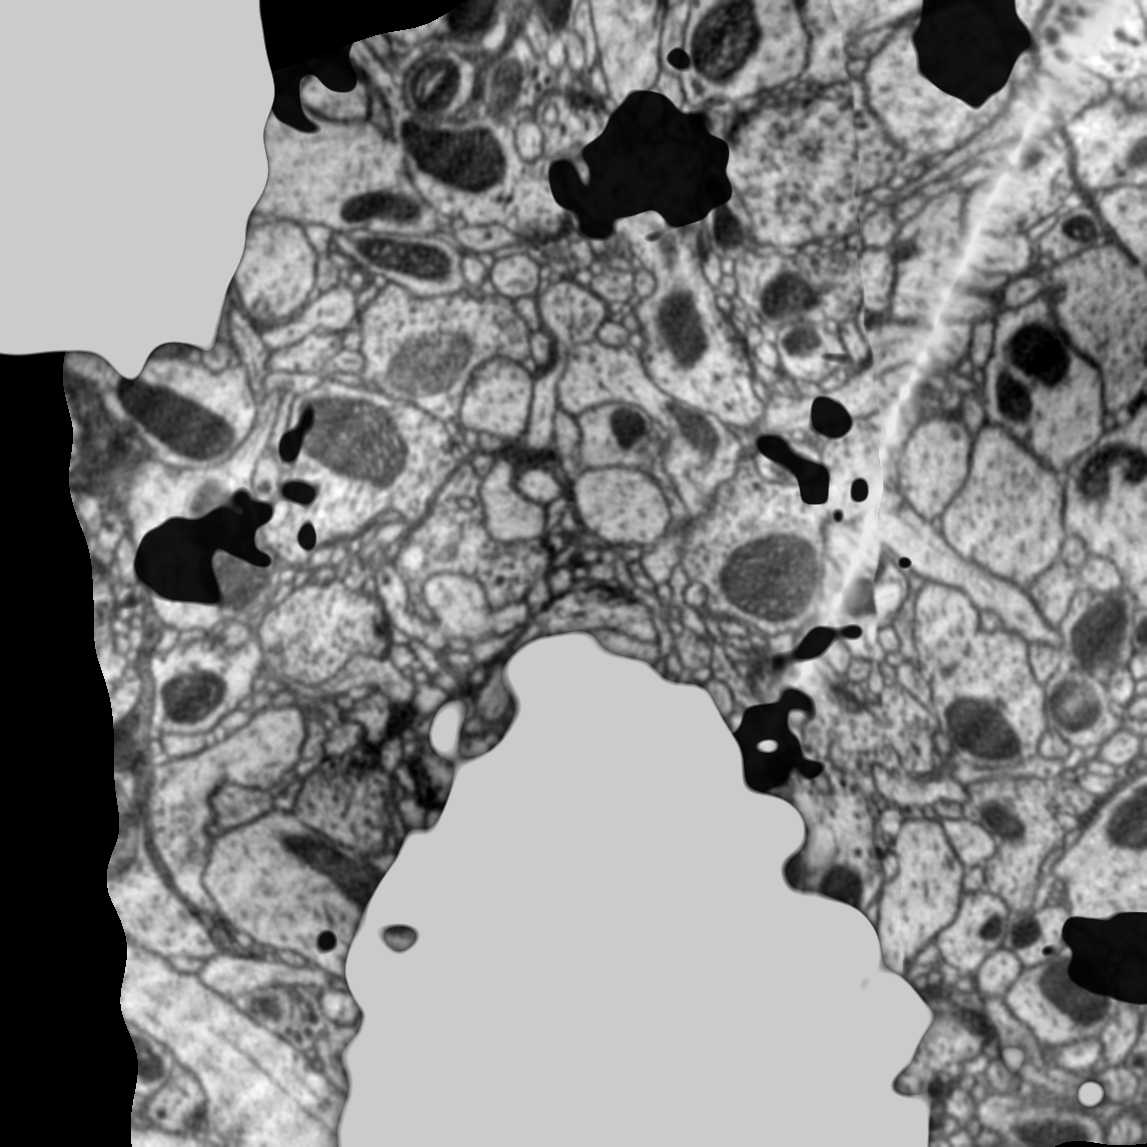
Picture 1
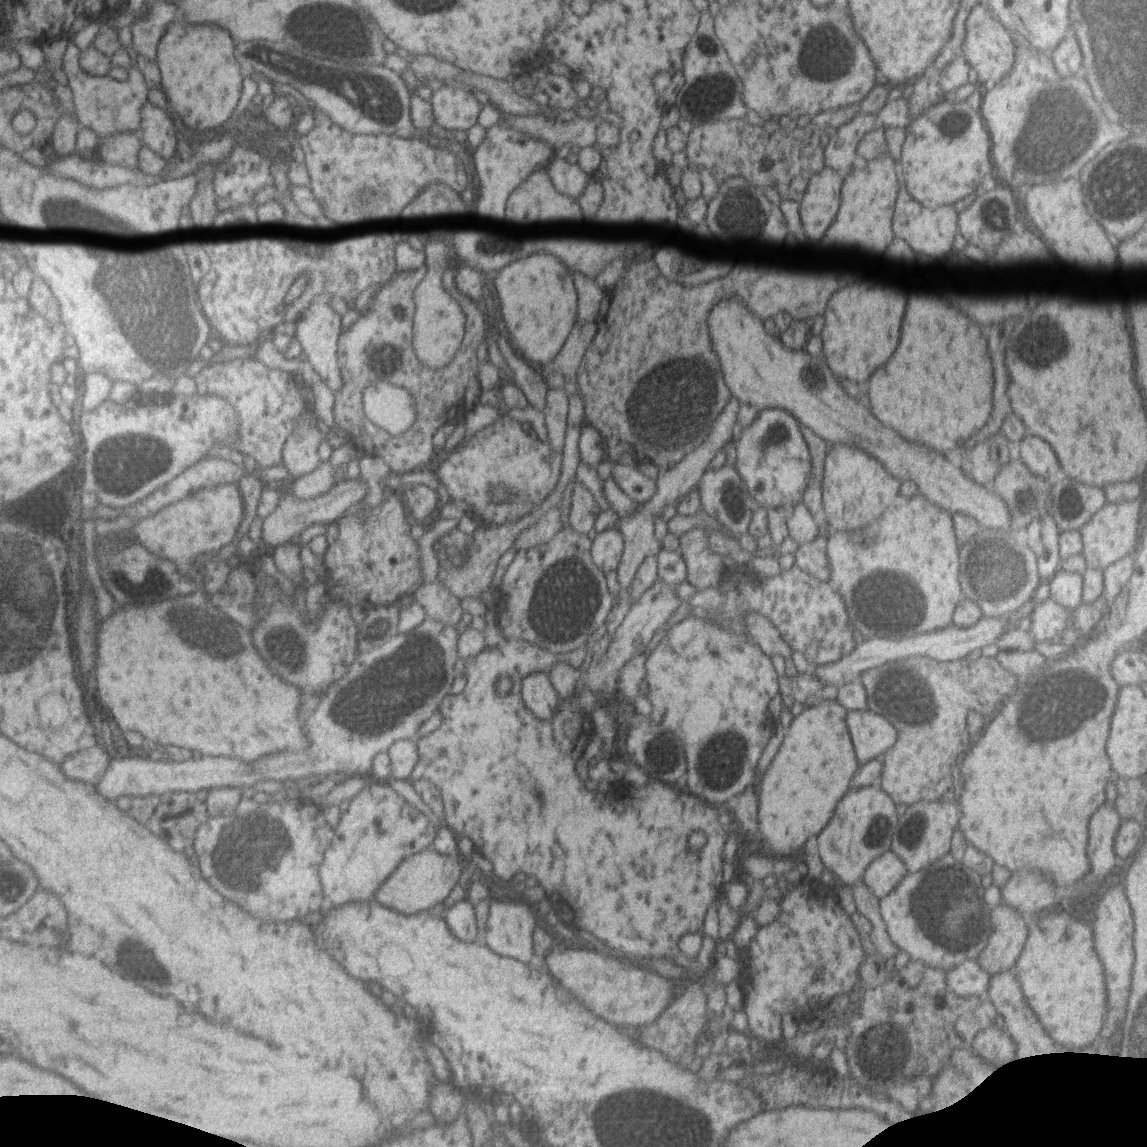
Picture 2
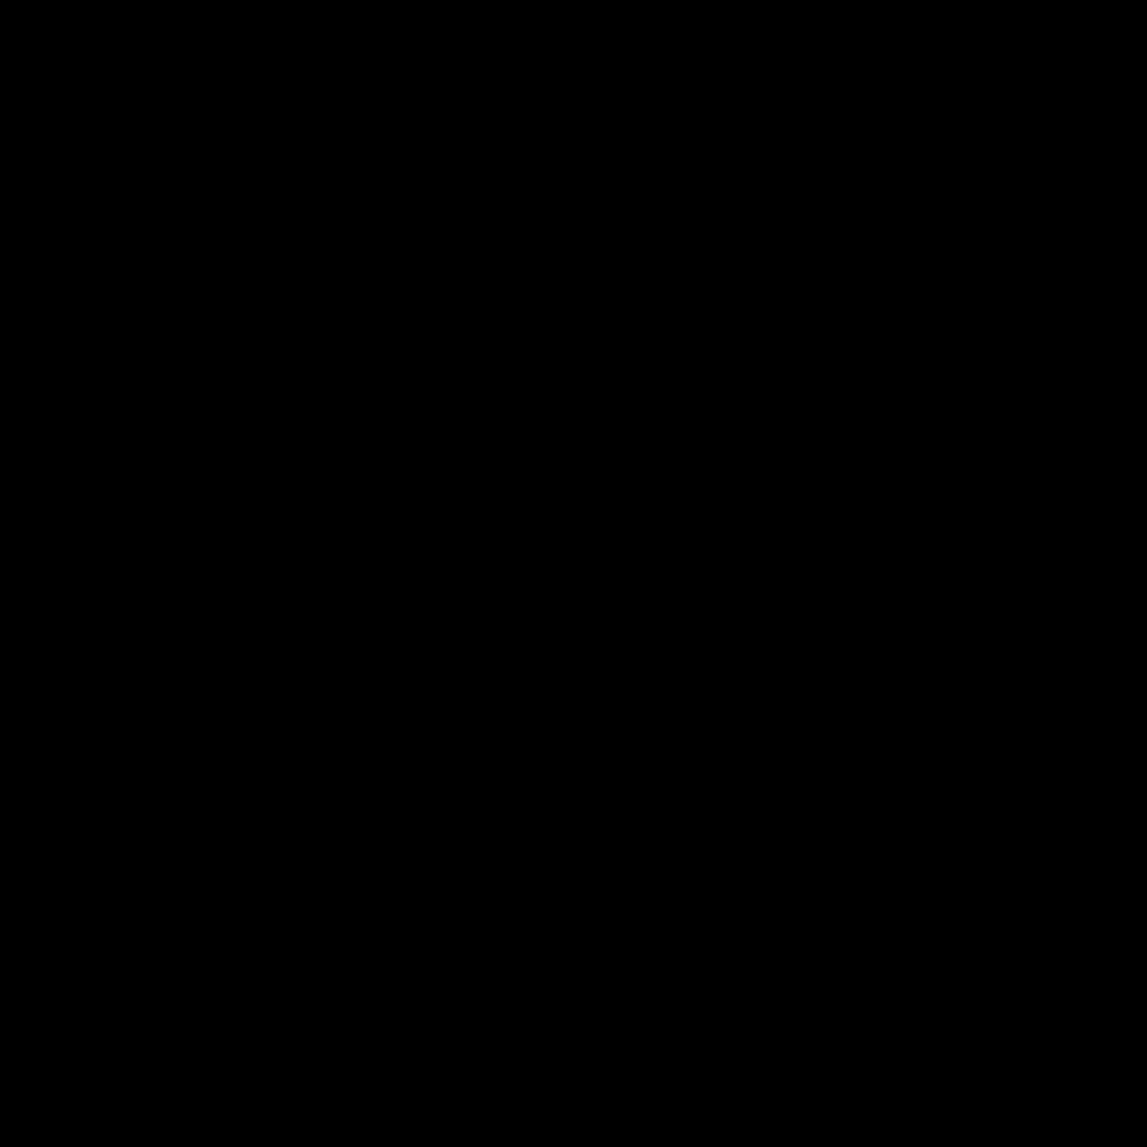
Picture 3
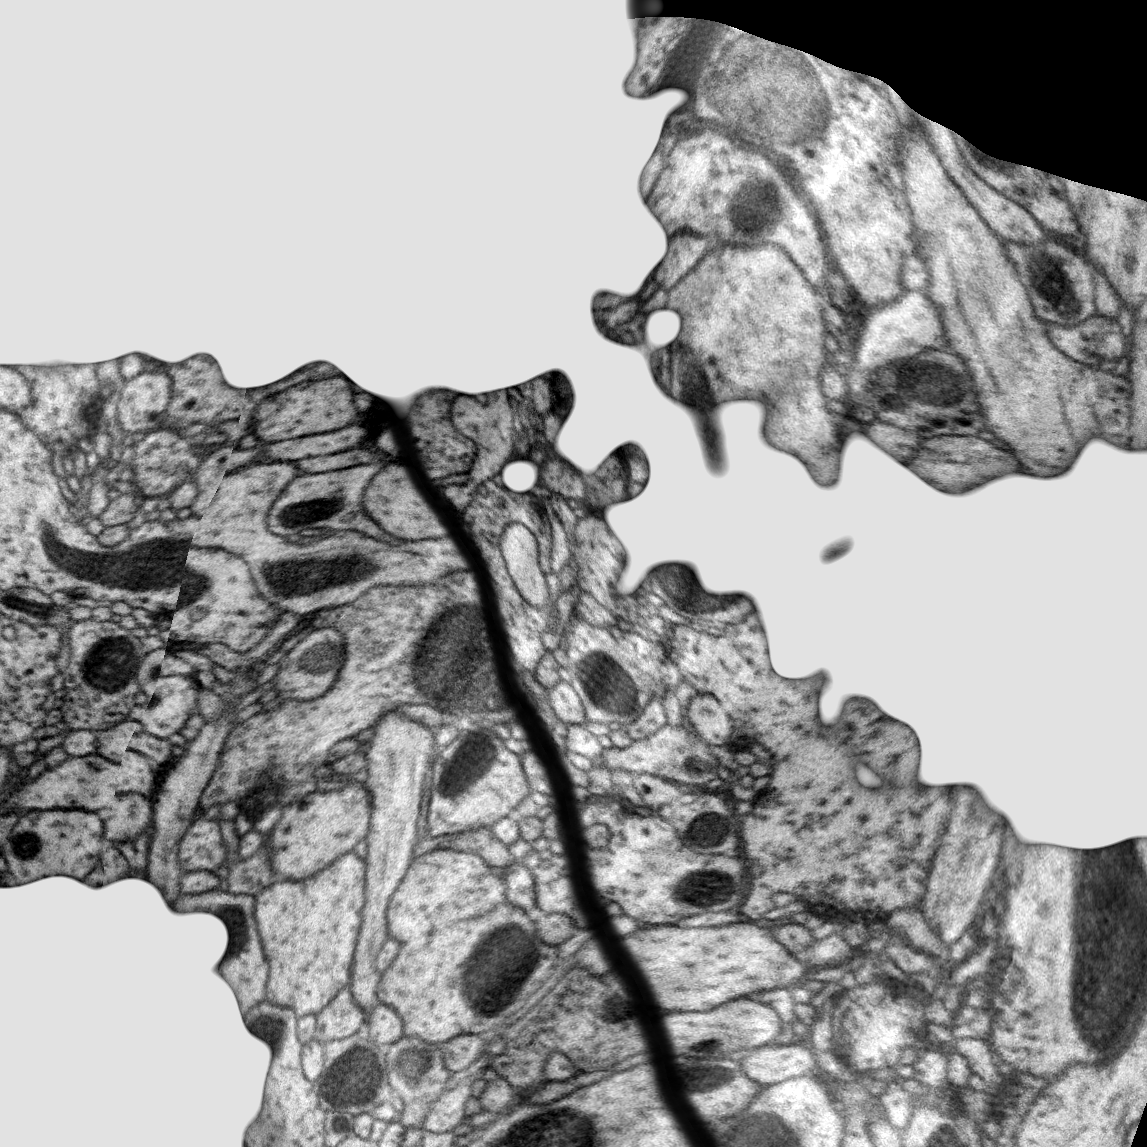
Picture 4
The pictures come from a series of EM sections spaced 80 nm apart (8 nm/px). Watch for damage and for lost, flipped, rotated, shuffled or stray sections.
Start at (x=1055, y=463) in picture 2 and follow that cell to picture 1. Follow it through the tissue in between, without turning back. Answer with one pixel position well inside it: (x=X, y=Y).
(x=1098, y=575)

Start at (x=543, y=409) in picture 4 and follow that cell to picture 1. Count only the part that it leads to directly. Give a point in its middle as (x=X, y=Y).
(x=362, y=669)

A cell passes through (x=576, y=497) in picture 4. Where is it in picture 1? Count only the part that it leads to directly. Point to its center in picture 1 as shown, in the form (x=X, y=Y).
(x=494, y=697)

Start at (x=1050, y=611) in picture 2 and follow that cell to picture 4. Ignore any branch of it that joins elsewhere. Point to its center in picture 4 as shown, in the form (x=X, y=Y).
(x=444, y=1116)

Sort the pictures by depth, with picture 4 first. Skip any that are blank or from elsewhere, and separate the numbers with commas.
4, 1, 2

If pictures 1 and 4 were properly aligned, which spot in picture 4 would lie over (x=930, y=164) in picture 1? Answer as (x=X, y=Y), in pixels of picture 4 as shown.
(x=7, y=773)

